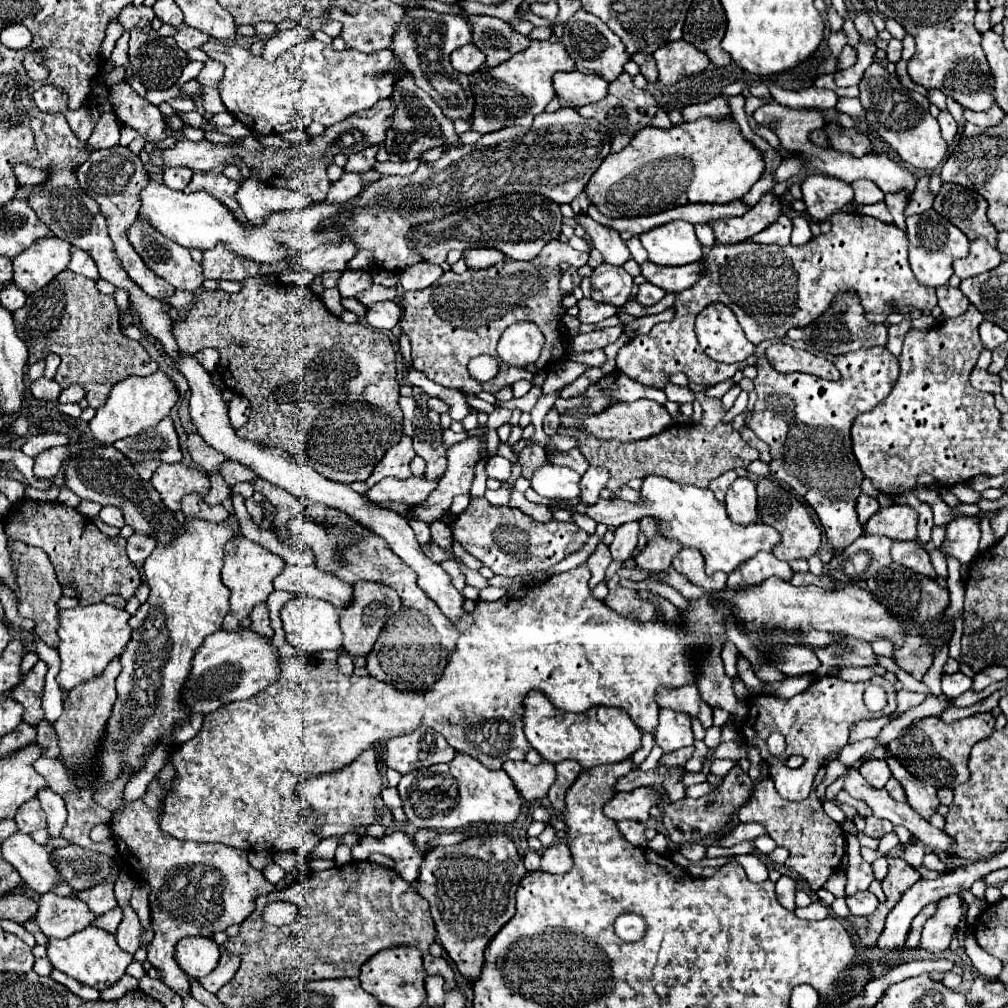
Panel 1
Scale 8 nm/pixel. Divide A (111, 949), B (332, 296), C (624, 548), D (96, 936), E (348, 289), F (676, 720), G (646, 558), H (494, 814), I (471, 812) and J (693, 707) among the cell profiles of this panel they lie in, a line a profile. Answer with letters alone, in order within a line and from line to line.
A D
B
C
E
F
G
H I
J

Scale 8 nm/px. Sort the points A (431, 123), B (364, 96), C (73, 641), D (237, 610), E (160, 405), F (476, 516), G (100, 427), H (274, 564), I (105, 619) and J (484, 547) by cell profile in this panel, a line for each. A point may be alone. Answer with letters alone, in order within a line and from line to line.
A
B
C I
D H
E G
F J

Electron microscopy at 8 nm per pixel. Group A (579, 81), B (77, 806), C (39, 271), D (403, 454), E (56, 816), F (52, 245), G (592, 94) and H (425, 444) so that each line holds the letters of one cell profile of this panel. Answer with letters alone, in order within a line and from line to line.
A G
B
C F
D
E
H

